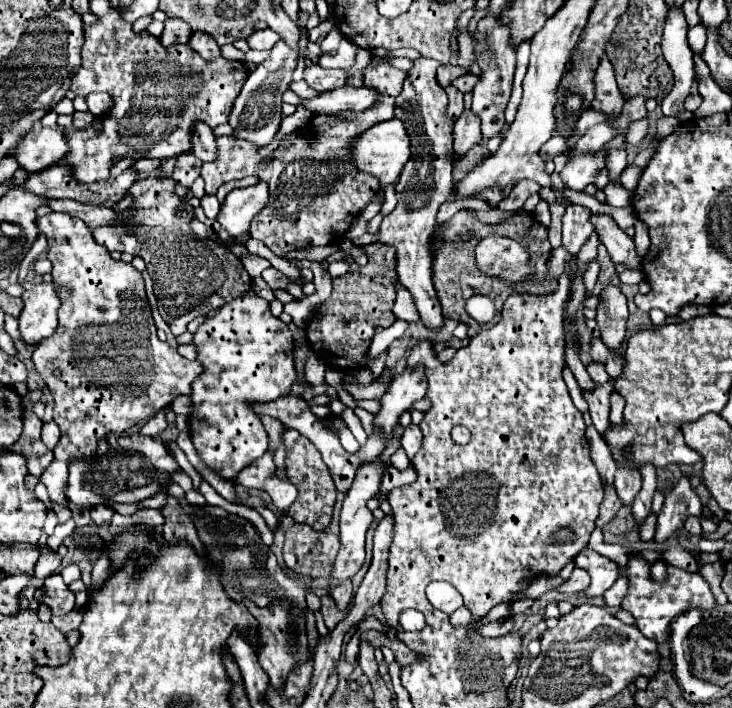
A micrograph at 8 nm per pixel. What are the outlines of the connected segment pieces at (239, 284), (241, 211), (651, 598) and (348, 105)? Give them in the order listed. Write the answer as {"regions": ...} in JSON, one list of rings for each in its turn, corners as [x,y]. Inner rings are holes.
{"regions":[[[[137,179],[133,187],[125,193],[133,195],[133,219],[123,221],[121,225],[101,225],[93,229],[93,237],[107,247],[107,251],[121,251],[143,257],[153,279],[157,307],[171,333],[177,337],[185,331],[187,323],[199,315],[215,311],[225,305],[231,297],[239,297],[251,289],[251,277],[245,271],[243,263],[229,253],[213,253],[209,243],[201,239],[193,241],[195,235],[189,229],[193,215],[185,209],[179,209],[181,199],[173,193],[175,181],[165,179]],[[133,225],[133,231],[127,231]],[[155,227],[165,235],[139,235],[141,229]]],[[[263,181],[251,187],[233,189],[221,205],[217,223],[231,237],[243,235],[249,231],[251,219],[257,215],[257,211],[261,211],[261,207],[265,207],[265,203],[267,203],[267,185]]],[[[633,557],[629,561],[627,567],[627,575],[629,575],[629,591],[627,597],[623,599],[623,609],[627,609],[629,613],[633,613],[633,617],[637,619],[637,627],[641,629],[641,633],[657,643],[665,643],[669,637],[669,623],[683,611],[691,609],[691,607],[699,607],[699,609],[713,609],[715,601],[713,601],[713,593],[709,589],[709,583],[705,579],[701,579],[699,572],[690,573],[683,569],[675,569],[669,567],[669,579],[667,583],[655,583],[649,577],[649,563]]],[[[349,85],[331,89],[331,91],[323,91],[313,99],[303,99],[303,97],[295,95],[291,89],[287,89],[283,93],[285,103],[303,105],[305,109],[309,109],[315,115],[319,115],[319,113],[335,115],[335,113],[345,111],[345,109],[363,111],[363,109],[371,107],[375,103],[375,99],[377,99],[377,93],[373,89],[367,89],[367,87],[355,89],[355,87],[349,87]]]]}

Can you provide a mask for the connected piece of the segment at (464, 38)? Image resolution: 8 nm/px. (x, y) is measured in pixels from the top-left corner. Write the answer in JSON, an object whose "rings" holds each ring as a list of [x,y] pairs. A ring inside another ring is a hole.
{"rings":[[[467,31],[467,33],[461,33],[461,35],[457,37],[457,41],[459,41],[459,51],[461,51],[459,65],[465,67],[465,69],[469,69],[469,63],[475,59],[475,55],[473,55],[473,45],[471,45],[471,33],[469,33],[469,31]]]}

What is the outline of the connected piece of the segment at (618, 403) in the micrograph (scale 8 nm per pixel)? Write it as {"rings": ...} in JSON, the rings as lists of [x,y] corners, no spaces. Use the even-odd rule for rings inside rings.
{"rings":[[[611,393],[611,421],[613,423],[621,423],[621,415],[623,415],[623,405],[625,401],[617,395],[617,393]]]}

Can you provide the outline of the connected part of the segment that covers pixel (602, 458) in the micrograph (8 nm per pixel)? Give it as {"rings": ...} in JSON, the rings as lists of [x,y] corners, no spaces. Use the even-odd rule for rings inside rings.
{"rings":[[[593,425],[587,427],[585,437],[587,437],[587,443],[591,447],[591,459],[593,459],[595,467],[597,467],[597,471],[599,471],[601,479],[605,481],[605,485],[613,485],[613,475],[617,471],[617,465],[611,459],[607,443],[603,441],[603,437],[599,437],[599,433],[597,433],[597,429]]]}

